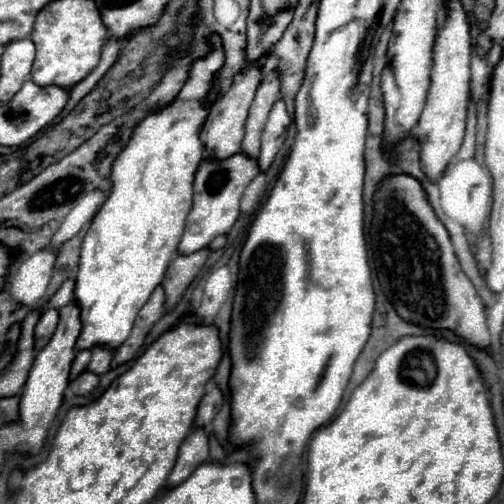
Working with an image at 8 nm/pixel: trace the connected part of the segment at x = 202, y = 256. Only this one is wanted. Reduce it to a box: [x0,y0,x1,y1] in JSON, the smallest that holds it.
[162,247,210,311]

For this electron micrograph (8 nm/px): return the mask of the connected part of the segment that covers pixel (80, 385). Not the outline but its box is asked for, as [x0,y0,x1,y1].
[70,371,98,395]

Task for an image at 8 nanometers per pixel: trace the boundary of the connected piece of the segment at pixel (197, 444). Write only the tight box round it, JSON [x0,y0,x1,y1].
[166,427,210,487]

